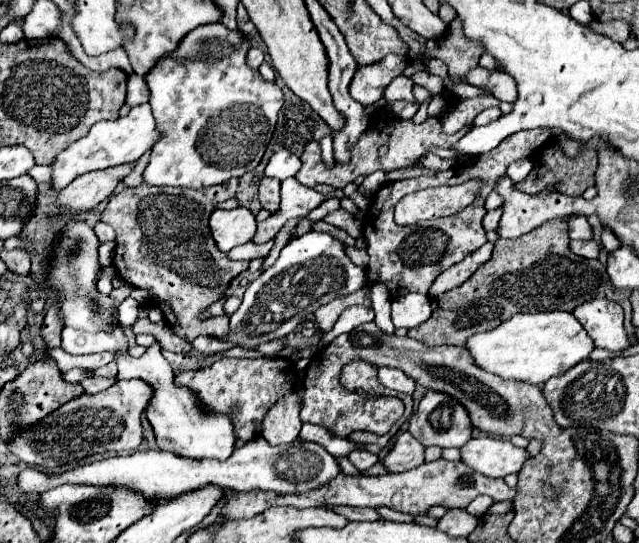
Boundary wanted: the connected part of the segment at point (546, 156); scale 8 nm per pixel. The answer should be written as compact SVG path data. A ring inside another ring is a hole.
M554 137L552 141L544 143L544 147L540 147L540 151L536 151L536 155L530 155L530 161L534 163L534 167L528 173L528 177L520 183L514 183L514 187L518 187L518 191L522 191L522 193L540 193L546 187L554 187L564 195L582 195L588 187L594 185L594 173L596 173L596 165L598 165L596 149L598 149L600 141L602 139L590 139L588 143L580 143L582 151L576 157L568 157L562 151L562 139Z

